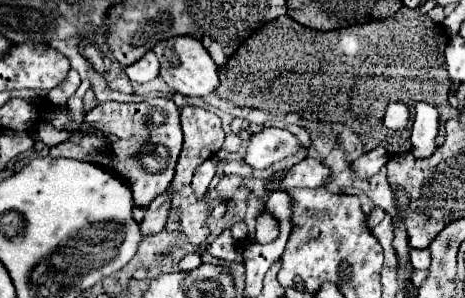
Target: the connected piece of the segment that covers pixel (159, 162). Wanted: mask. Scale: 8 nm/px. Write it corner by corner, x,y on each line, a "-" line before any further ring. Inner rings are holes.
149,98
145,102
103,102
95,106
79,124
77,132
67,142
51,148
53,158
75,158
107,168
123,178
131,192
133,202
139,208
147,208
159,194
163,194
171,176
175,176
175,164
181,152
183,134
179,128
179,108
167,98

